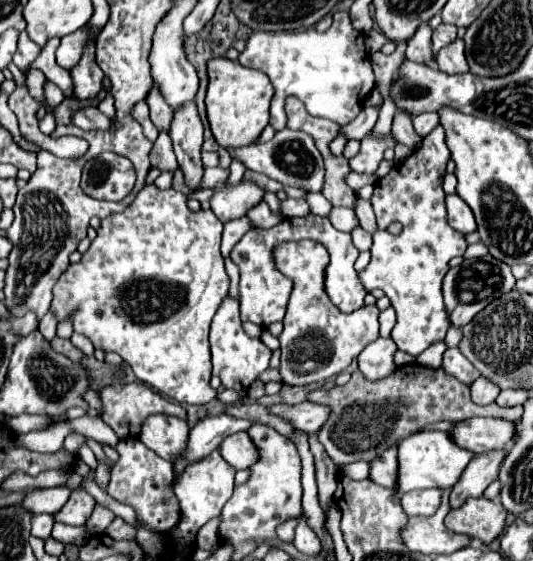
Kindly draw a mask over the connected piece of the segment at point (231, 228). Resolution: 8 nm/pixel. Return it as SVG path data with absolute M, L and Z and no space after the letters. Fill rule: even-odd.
M243 216L243 218L237 218L237 220L229 220L223 224L223 238L221 238L221 254L223 258L229 258L229 252L231 248L243 238L245 232L249 232L253 226L253 222Z

